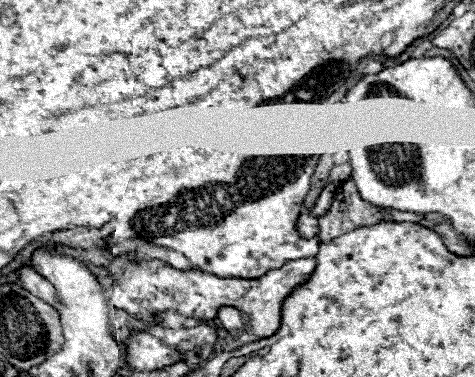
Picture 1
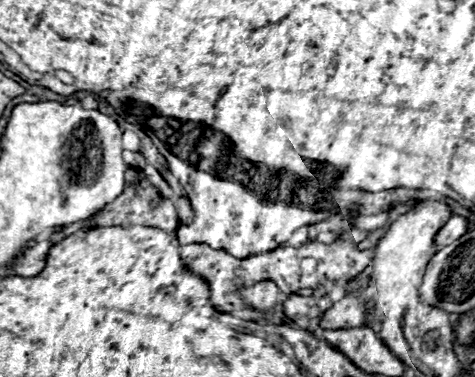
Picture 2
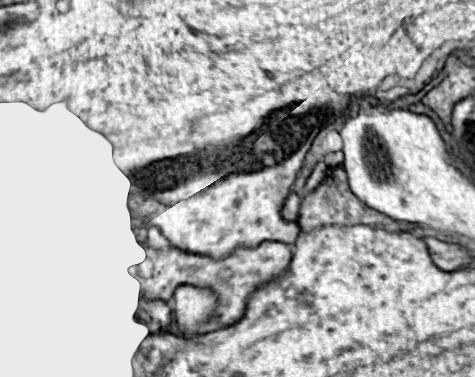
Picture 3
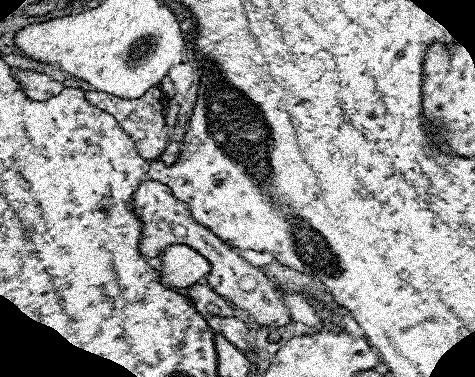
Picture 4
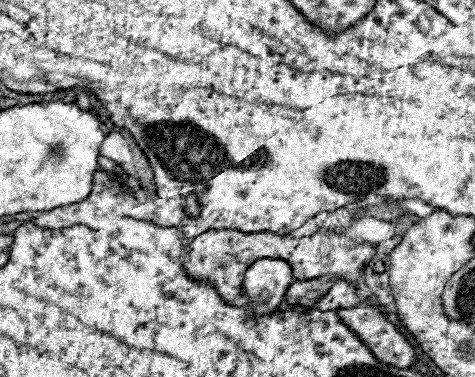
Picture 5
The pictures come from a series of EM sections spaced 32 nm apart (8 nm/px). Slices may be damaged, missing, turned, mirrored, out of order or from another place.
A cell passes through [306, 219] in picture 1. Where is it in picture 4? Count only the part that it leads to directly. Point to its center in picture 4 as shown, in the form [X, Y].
[169, 156]

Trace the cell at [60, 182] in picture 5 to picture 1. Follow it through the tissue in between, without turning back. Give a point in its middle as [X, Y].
[423, 158]

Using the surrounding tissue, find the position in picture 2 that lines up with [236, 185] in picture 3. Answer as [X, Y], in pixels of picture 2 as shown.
[233, 192]

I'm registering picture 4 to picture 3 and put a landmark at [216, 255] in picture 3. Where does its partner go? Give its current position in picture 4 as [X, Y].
[198, 224]

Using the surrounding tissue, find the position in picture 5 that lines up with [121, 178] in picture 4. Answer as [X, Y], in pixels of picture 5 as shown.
[164, 258]

